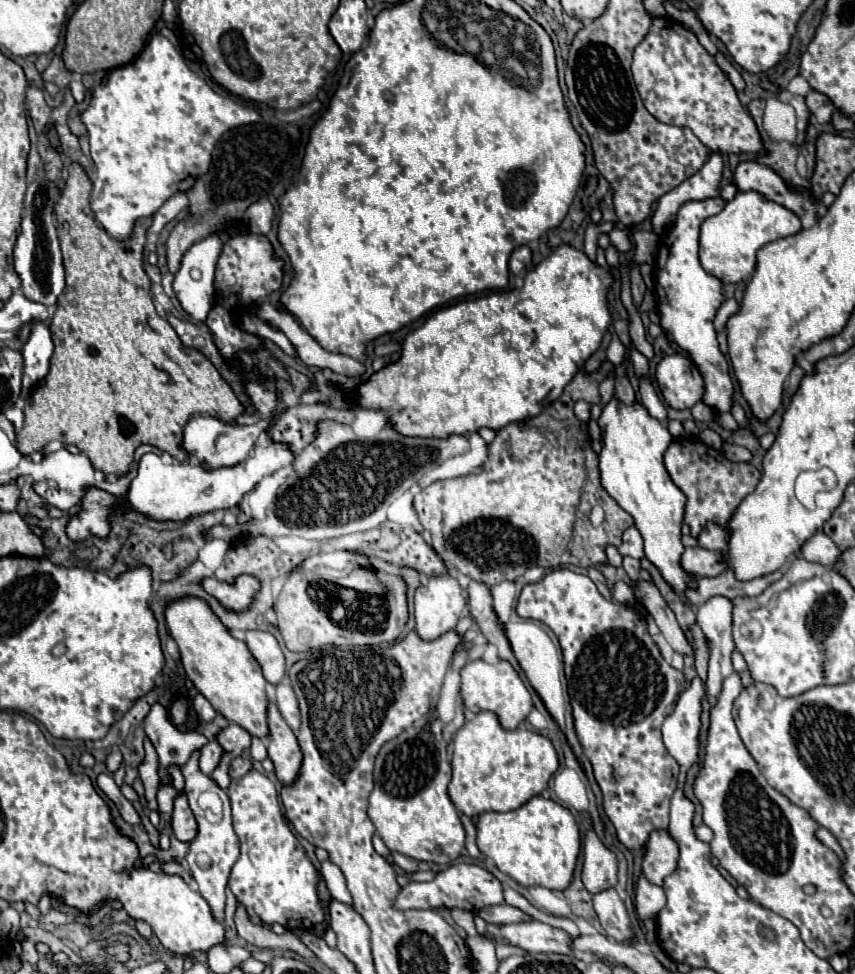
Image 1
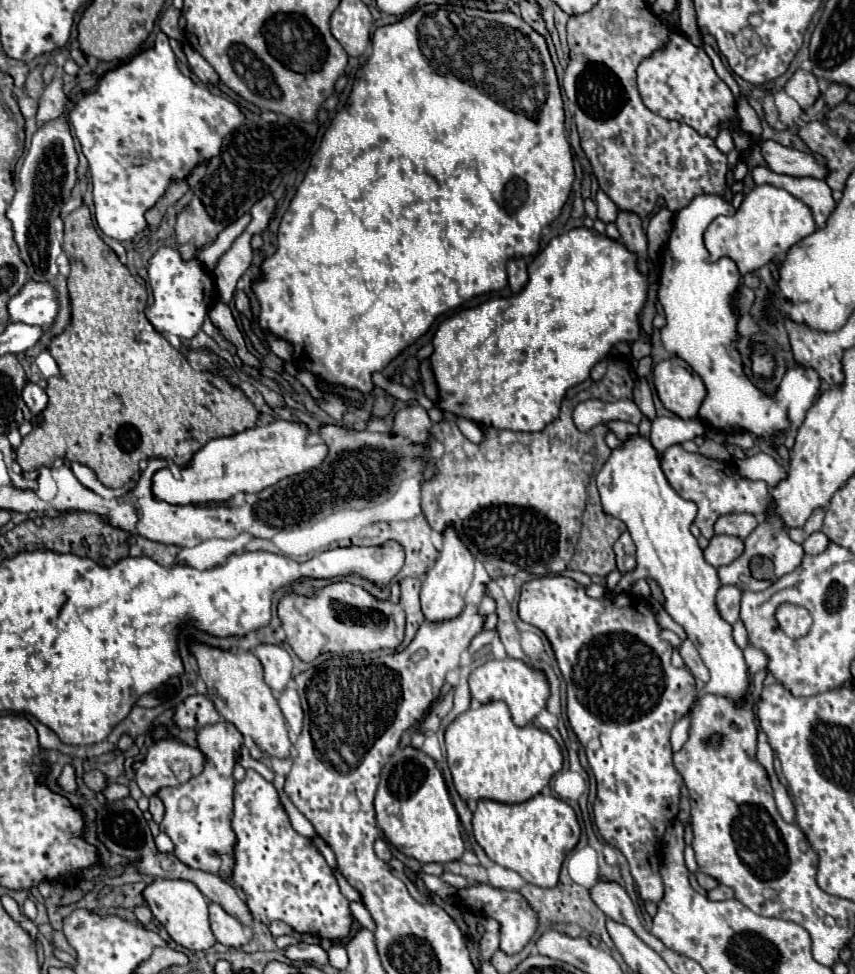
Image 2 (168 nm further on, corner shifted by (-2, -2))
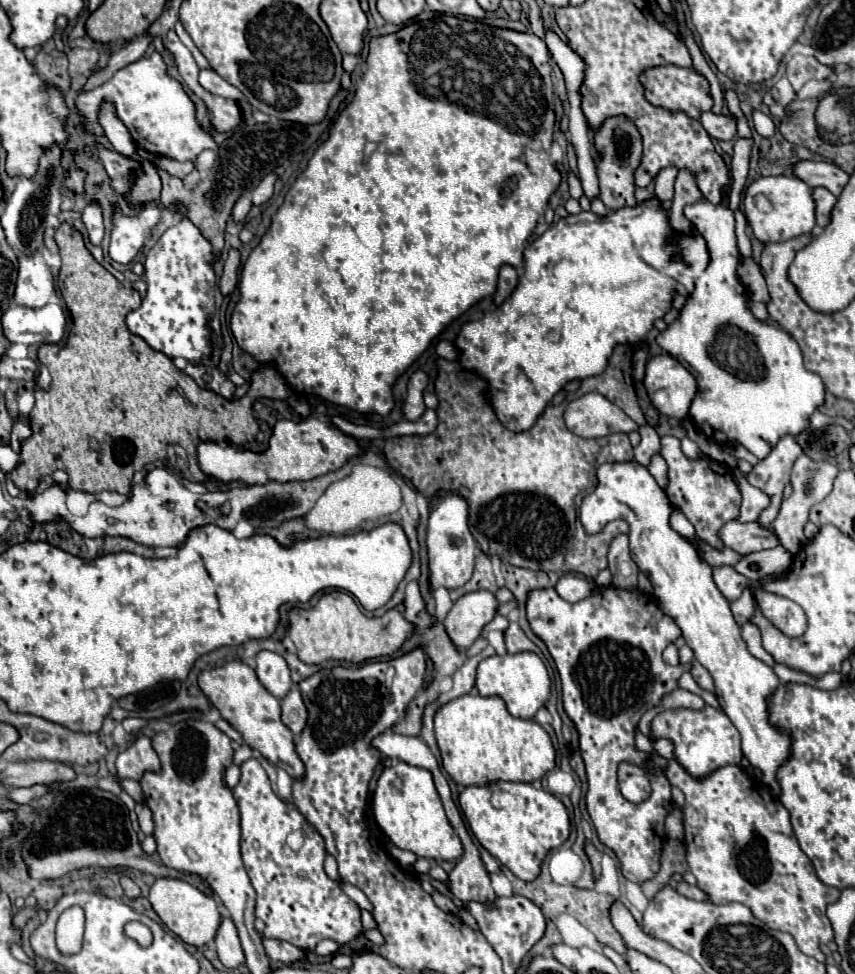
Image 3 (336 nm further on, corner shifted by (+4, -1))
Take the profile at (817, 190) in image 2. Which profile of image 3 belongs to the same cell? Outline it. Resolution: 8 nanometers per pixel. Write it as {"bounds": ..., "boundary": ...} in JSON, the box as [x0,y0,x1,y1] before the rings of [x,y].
{"bounds":[812,187,836,229],"boundary":[[[814,187],[812,197],[814,197],[814,203],[816,203],[816,223],[824,229],[830,221],[830,211],[836,203],[836,197],[824,187]]]}

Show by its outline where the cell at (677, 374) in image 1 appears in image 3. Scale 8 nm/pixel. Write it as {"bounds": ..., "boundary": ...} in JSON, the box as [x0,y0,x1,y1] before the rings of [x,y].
{"bounds":[644,355,698,419],"boundary":[[[656,355],[646,365],[644,387],[654,407],[674,419],[686,419],[698,385],[690,371],[686,371],[670,355]]]}

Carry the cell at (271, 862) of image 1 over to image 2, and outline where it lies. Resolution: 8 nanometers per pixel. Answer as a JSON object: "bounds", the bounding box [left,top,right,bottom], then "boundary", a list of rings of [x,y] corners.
{"bounds":[232,770,352,940],"boundary":[[[246,770],[246,778],[236,782],[234,788],[234,820],[232,828],[236,832],[236,866],[234,866],[234,886],[246,894],[246,904],[256,922],[270,924],[282,920],[292,926],[298,934],[314,934],[326,940],[342,940],[352,930],[350,900],[346,900],[338,888],[332,868],[326,864],[324,856],[312,844],[310,838],[300,836],[278,800],[278,792],[272,782],[264,780],[256,770]]]}

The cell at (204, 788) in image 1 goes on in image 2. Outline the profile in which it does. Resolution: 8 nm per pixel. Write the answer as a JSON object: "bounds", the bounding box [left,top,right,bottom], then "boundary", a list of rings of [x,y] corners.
{"bounds":[210,902,250,948],"boundary":[[[210,902],[210,924],[216,940],[230,948],[242,948],[246,942],[250,942],[250,932],[242,922],[232,918],[222,906]]]}

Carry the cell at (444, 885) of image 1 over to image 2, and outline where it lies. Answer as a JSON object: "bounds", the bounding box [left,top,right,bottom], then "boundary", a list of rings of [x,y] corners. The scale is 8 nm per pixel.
{"bounds":[458,884,538,956],"boundary":[[[472,884],[470,888],[458,890],[458,902],[472,910],[474,914],[494,918],[500,924],[500,950],[506,952],[508,956],[518,954],[530,942],[538,928],[538,914],[530,908],[528,900],[520,892],[504,892],[488,884]]]}

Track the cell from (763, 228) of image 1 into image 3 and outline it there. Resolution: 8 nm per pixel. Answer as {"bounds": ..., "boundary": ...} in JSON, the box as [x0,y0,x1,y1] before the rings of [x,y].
{"bounds":[744,175,816,243],"boundary":[[[788,175],[760,177],[750,183],[744,195],[744,215],[748,227],[760,243],[782,243],[812,233],[812,229],[816,227],[812,189],[804,181]]]}

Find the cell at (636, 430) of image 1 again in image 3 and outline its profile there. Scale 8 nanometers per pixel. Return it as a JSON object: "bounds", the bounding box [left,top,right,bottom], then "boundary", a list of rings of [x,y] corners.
{"bounds":[580,461,790,795],"boundary":[[[638,461],[604,463],[598,467],[596,475],[596,489],[584,497],[580,505],[580,521],[584,529],[588,533],[598,533],[608,521],[624,519],[628,523],[632,559],[654,583],[652,587],[654,597],[660,603],[658,607],[676,621],[686,645],[694,651],[694,659],[710,671],[718,703],[742,735],[744,757],[764,773],[762,781],[778,795],[780,787],[776,783],[776,769],[790,753],[790,735],[772,729],[768,723],[766,697],[780,685],[778,677],[766,663],[748,653],[746,643],[740,637],[740,627],[732,617],[730,603],[714,585],[712,567],[688,539],[682,539],[672,531],[670,517],[678,507],[670,503],[648,469]]]}

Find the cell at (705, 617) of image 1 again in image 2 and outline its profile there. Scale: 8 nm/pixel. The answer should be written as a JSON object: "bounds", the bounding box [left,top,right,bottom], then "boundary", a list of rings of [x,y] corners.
{"bounds":[716,586,742,624],"boundary":[[[722,586],[718,590],[718,596],[716,596],[716,604],[718,604],[718,610],[722,614],[722,618],[730,624],[734,624],[738,620],[738,614],[740,614],[740,598],[742,598],[742,590],[738,590],[736,586]]]}

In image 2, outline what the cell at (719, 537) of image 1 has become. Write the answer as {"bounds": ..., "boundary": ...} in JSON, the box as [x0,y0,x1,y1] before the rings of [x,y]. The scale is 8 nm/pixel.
{"bounds":[714,514,758,538],"boundary":[[[728,514],[718,518],[714,528],[716,528],[716,534],[732,534],[732,536],[746,538],[756,526],[758,522],[754,514]]]}

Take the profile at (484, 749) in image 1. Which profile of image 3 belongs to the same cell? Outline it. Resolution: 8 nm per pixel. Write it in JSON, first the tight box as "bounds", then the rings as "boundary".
{"bounds":[434,695,556,787],"boundary":[[[462,695],[442,705],[434,717],[434,733],[446,773],[462,787],[496,781],[532,783],[556,765],[550,735],[536,721],[512,717],[500,697]]]}

